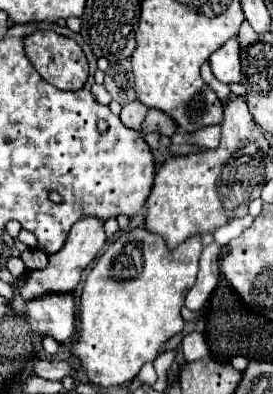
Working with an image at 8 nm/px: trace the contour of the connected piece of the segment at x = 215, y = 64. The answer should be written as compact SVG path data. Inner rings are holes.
M238 37L228 39L218 51L210 55L212 73L222 83L238 83L240 81L240 43Z

